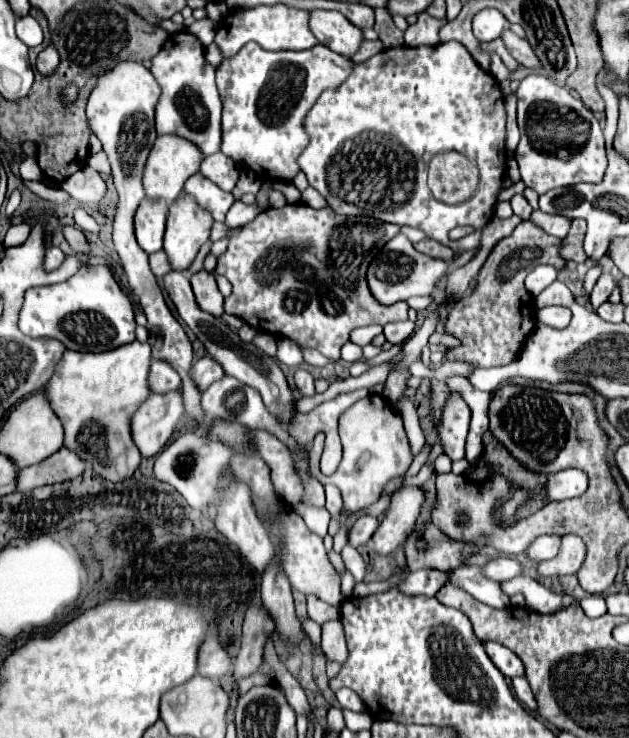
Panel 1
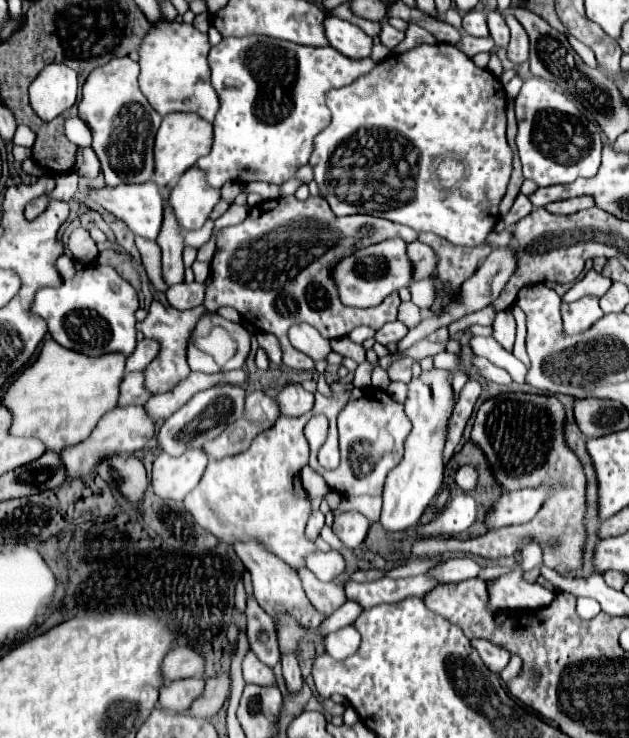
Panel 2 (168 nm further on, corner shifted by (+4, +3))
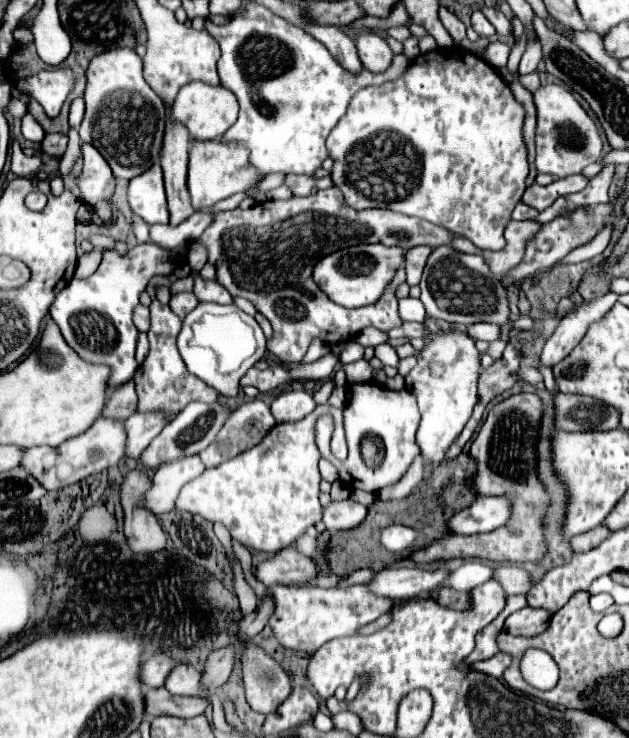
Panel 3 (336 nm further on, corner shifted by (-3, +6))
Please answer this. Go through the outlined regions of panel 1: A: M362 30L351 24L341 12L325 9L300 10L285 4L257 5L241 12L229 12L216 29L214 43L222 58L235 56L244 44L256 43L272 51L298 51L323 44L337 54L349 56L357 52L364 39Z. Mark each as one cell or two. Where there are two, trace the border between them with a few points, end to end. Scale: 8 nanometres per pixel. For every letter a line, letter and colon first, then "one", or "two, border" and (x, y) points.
A: two, border (308, 11), (307, 24), (318, 42)

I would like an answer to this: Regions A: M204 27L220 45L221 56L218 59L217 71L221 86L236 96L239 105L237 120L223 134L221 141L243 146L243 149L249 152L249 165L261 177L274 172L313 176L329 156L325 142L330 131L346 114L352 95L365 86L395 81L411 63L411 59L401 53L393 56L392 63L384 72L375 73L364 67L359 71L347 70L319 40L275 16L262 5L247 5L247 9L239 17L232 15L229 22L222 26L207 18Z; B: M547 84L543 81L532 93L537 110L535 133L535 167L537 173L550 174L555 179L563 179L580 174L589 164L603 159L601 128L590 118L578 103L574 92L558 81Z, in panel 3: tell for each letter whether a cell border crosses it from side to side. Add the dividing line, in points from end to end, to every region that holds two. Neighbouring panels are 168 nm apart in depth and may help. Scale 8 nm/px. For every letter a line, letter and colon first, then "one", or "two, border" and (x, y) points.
A: one
B: one

